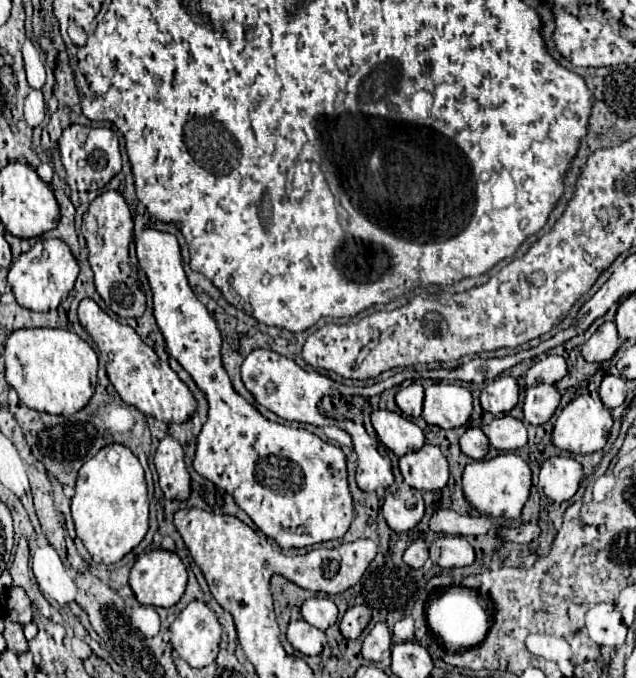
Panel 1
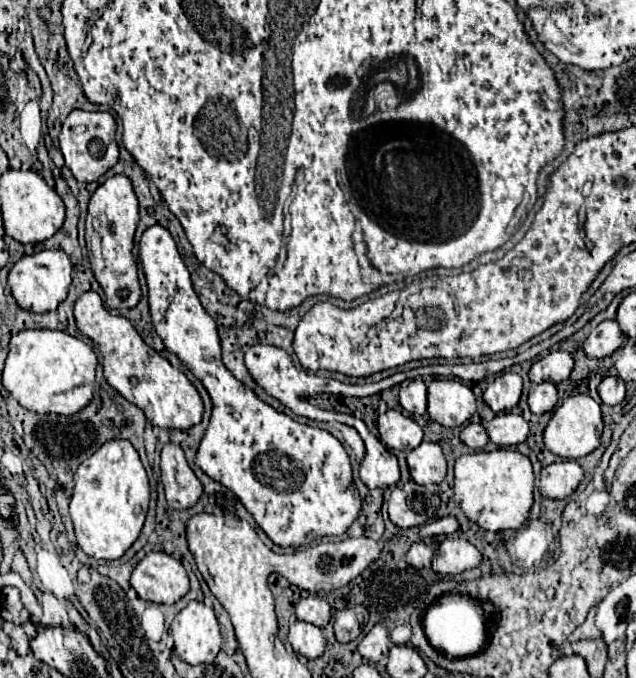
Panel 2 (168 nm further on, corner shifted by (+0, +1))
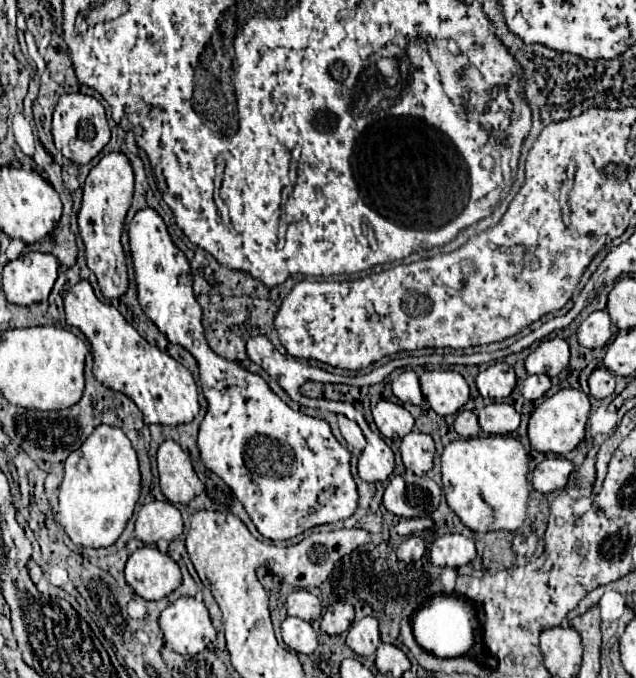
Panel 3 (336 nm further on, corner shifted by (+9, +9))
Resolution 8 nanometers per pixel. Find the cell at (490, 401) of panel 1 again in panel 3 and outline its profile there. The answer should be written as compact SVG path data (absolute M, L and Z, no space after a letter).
M493 363L477 375L477 387L483 397L491 401L503 401L515 387L515 371L507 363Z

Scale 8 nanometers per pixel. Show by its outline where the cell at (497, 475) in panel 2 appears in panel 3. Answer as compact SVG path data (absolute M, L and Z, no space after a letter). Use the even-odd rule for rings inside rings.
M505 435L451 441L441 455L443 491L449 507L473 533L515 531L527 517L529 459L523 445ZM487 505L493 511L487 511Z

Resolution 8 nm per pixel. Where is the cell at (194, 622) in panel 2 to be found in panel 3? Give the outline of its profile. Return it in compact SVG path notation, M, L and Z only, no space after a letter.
M179 597L160 615L159 627L165 635L165 645L179 655L201 653L215 637L207 607L195 597Z

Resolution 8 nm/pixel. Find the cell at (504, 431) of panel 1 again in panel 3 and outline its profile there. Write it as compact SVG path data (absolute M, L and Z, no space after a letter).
M491 403L479 411L479 425L489 435L507 435L517 431L519 413L509 403Z

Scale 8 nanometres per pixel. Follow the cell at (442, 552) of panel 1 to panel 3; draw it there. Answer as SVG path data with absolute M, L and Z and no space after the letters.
M459 533L441 535L433 541L429 557L437 567L461 567L475 559L475 545Z

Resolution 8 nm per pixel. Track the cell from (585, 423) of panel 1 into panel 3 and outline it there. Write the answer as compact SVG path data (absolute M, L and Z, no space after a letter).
M561 389L547 397L529 417L531 449L539 453L565 455L575 449L585 437L585 423L589 419L589 397L579 389Z

